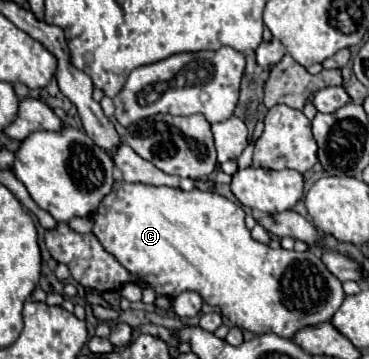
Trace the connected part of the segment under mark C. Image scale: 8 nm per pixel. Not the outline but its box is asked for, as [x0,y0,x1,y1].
[92,180,344,338]

